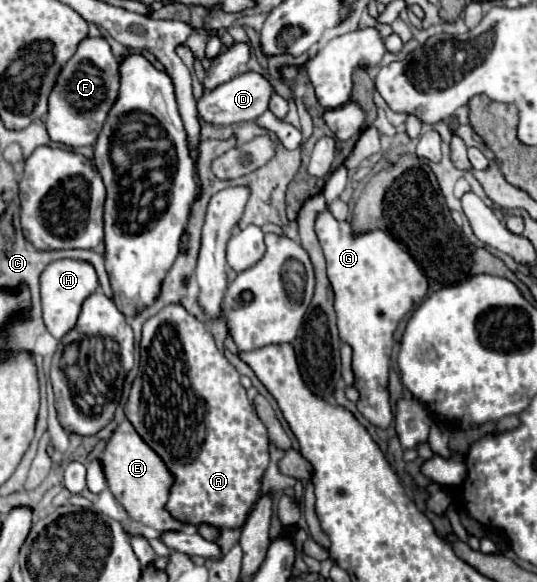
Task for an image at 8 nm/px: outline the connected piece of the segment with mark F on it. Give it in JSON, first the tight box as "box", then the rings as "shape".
{"box":[47,38,119,146],"shape":[[[85,38],[71,60],[63,66],[57,84],[49,96],[47,132],[53,142],[67,146],[93,146],[109,108],[119,92],[119,62],[105,38]]]}

